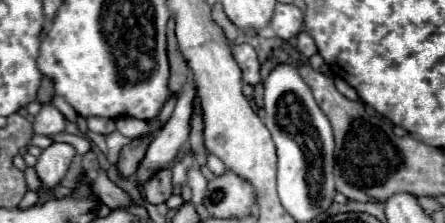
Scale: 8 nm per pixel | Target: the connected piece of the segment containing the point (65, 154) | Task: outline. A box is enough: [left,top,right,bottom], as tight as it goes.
[36,142,76,202]

